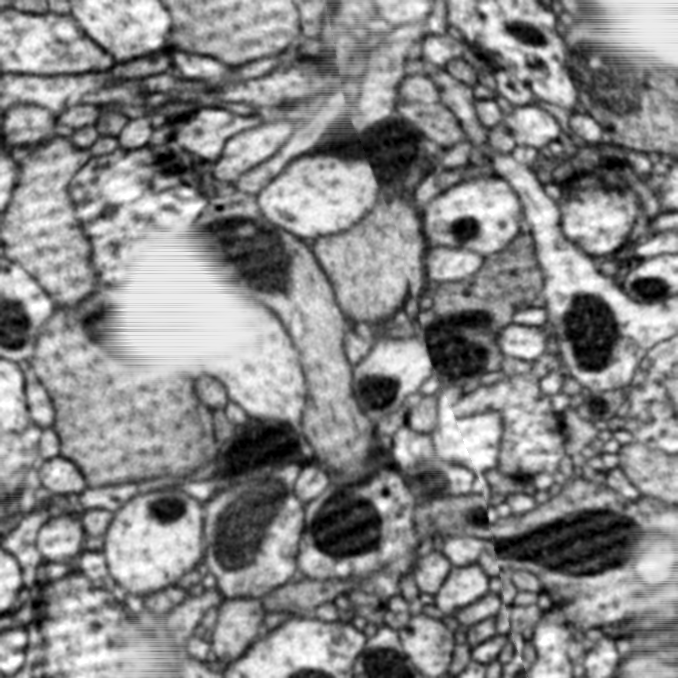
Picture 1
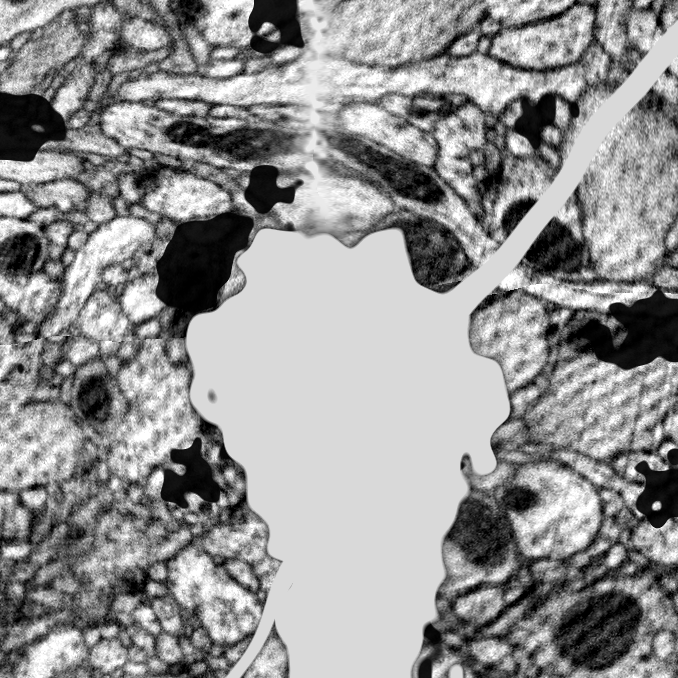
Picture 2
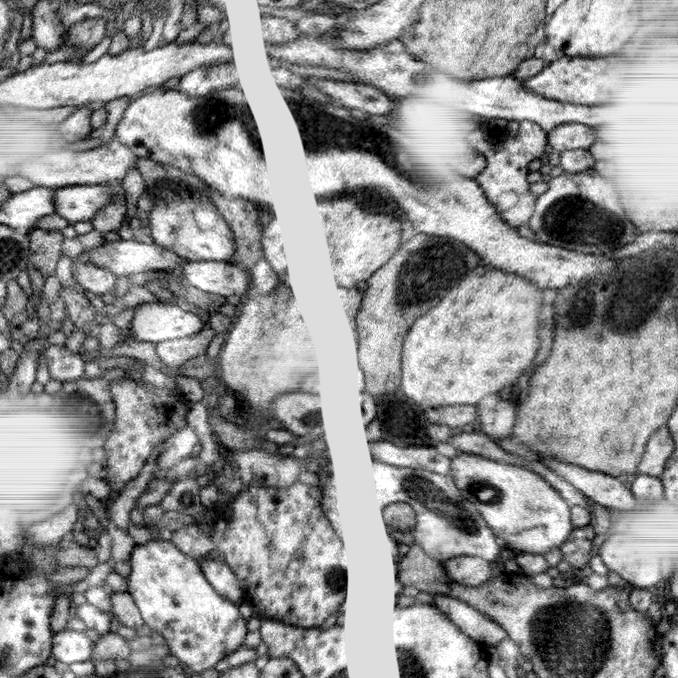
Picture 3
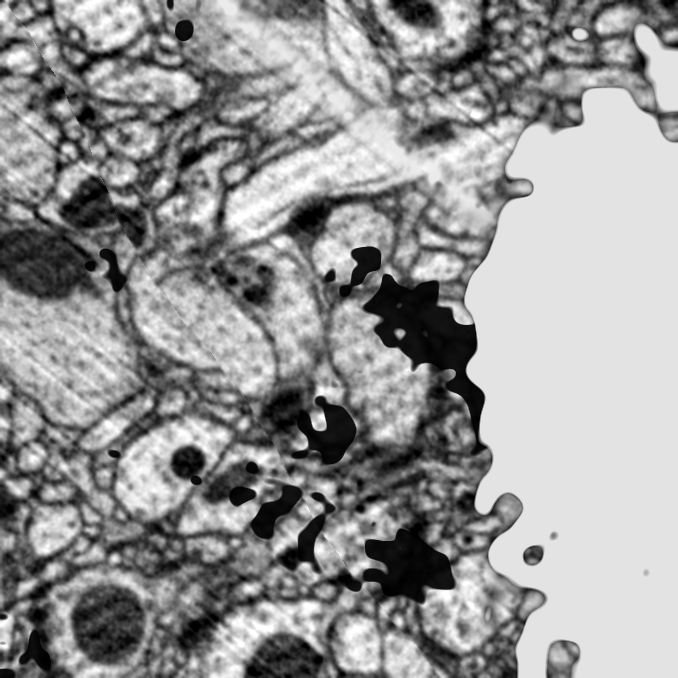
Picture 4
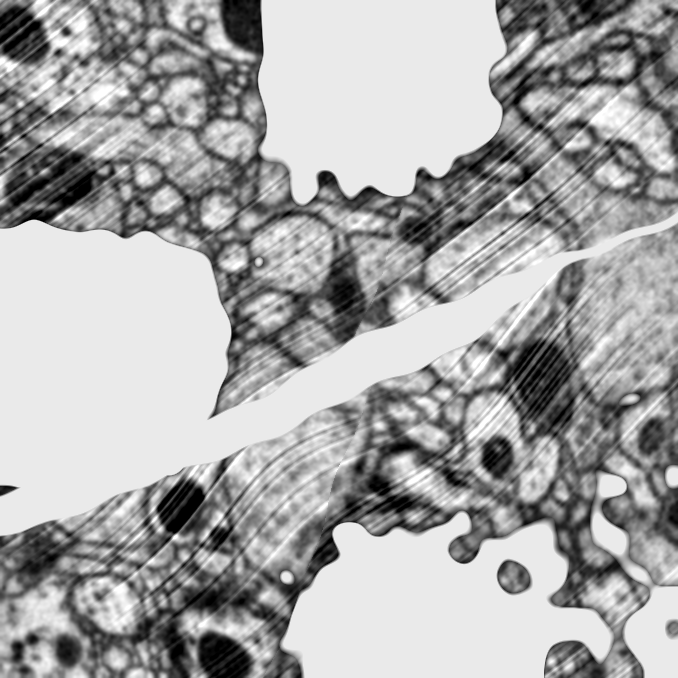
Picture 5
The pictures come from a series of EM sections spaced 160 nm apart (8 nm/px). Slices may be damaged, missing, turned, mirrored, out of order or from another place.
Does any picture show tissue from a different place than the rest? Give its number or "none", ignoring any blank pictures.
none

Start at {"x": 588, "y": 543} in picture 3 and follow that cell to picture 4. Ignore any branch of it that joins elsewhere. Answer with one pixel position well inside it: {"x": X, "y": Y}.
{"x": 64, "y": 464}

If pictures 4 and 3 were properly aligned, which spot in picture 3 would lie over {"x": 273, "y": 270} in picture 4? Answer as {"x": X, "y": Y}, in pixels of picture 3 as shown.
{"x": 413, "y": 258}

